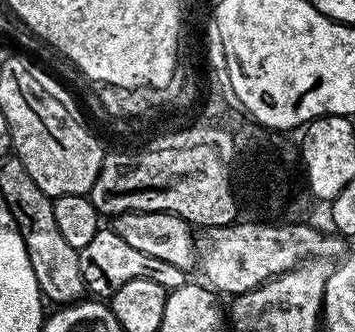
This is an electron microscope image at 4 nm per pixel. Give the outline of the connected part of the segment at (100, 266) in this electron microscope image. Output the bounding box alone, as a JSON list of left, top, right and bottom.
[77,228,186,300]

